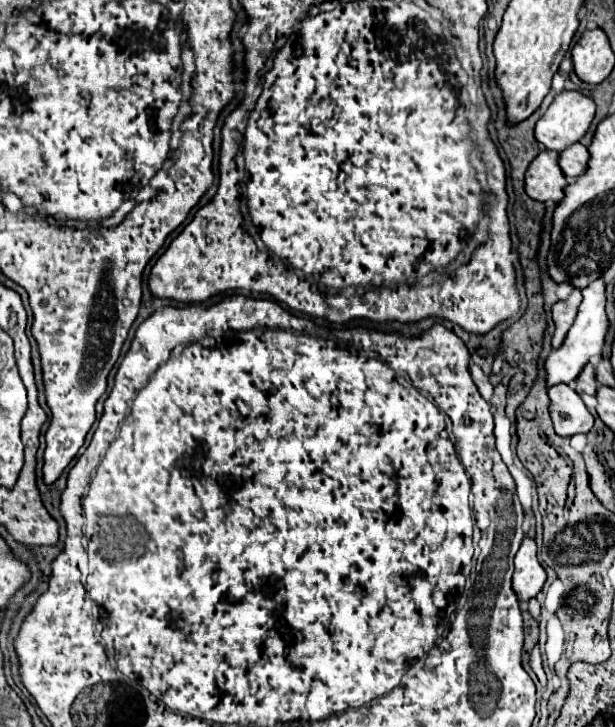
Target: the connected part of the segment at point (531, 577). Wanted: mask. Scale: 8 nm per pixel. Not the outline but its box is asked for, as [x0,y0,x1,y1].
[512,538,546,600]

